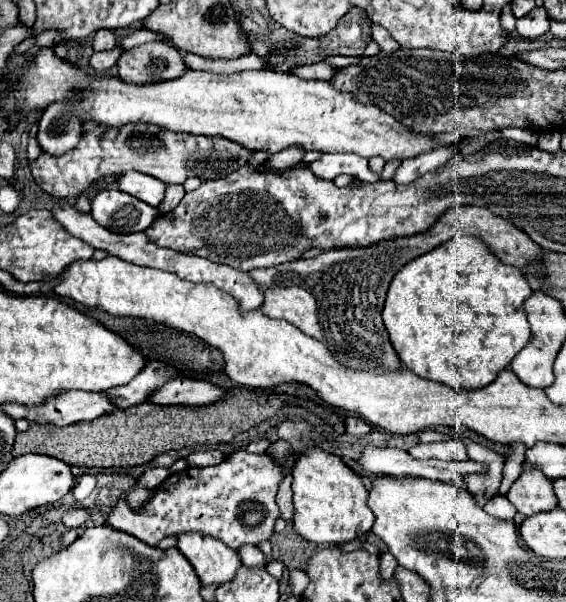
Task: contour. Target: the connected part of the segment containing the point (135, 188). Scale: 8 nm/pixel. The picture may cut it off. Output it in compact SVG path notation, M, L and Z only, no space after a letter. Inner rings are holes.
M127 172L119 178L119 190L129 192L131 196L147 202L153 208L157 208L163 202L165 188L167 188L167 184L163 184L161 180L155 180L147 174L141 174L141 172Z

